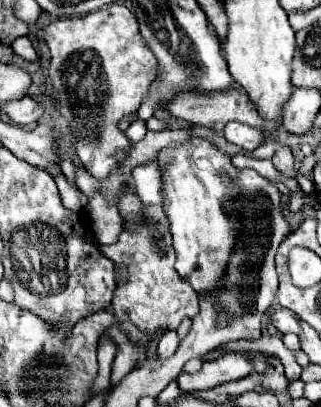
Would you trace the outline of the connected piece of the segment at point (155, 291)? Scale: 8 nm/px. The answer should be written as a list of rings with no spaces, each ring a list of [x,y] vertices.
[[[151,161],[151,163],[145,163],[145,165],[139,165],[135,167],[133,171],[133,183],[135,183],[135,189],[137,189],[137,195],[141,199],[141,203],[145,205],[143,207],[143,225],[137,227],[137,229],[125,229],[117,243],[113,245],[99,245],[99,248],[104,256],[111,259],[115,266],[124,264],[128,268],[128,277],[125,281],[117,283],[118,288],[115,290],[111,307],[113,312],[120,321],[131,321],[141,331],[143,331],[143,349],[147,351],[147,343],[153,339],[153,335],[163,329],[163,331],[171,331],[175,329],[183,317],[195,317],[199,313],[199,295],[197,291],[189,285],[189,283],[183,283],[181,277],[177,275],[177,271],[173,269],[175,265],[175,251],[173,251],[173,245],[171,245],[171,233],[169,233],[169,221],[163,213],[163,205],[161,205],[161,169],[157,165],[157,161]]]

